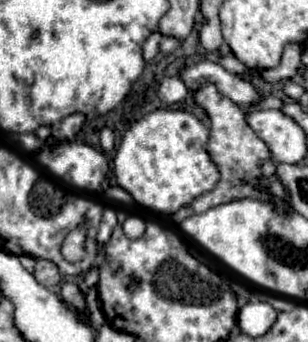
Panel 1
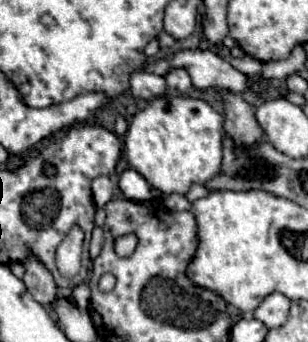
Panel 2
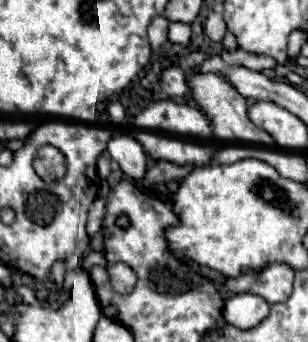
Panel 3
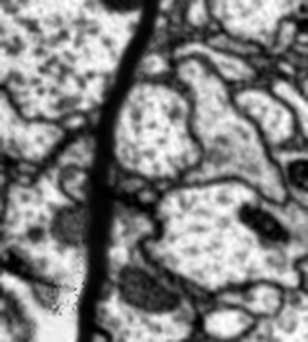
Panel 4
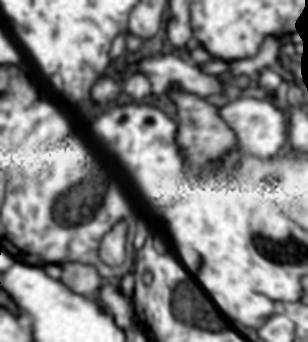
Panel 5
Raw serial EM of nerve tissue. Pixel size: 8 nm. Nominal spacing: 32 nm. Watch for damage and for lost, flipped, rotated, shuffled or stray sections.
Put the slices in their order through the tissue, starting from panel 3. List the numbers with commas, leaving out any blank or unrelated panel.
3, 4, 1, 5, 2

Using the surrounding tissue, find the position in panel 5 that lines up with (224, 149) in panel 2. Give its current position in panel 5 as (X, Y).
(183, 157)

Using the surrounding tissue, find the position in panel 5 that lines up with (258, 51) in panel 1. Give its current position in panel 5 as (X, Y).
(232, 41)

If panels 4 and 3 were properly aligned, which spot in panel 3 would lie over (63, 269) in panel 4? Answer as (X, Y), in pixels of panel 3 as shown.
(36, 255)

